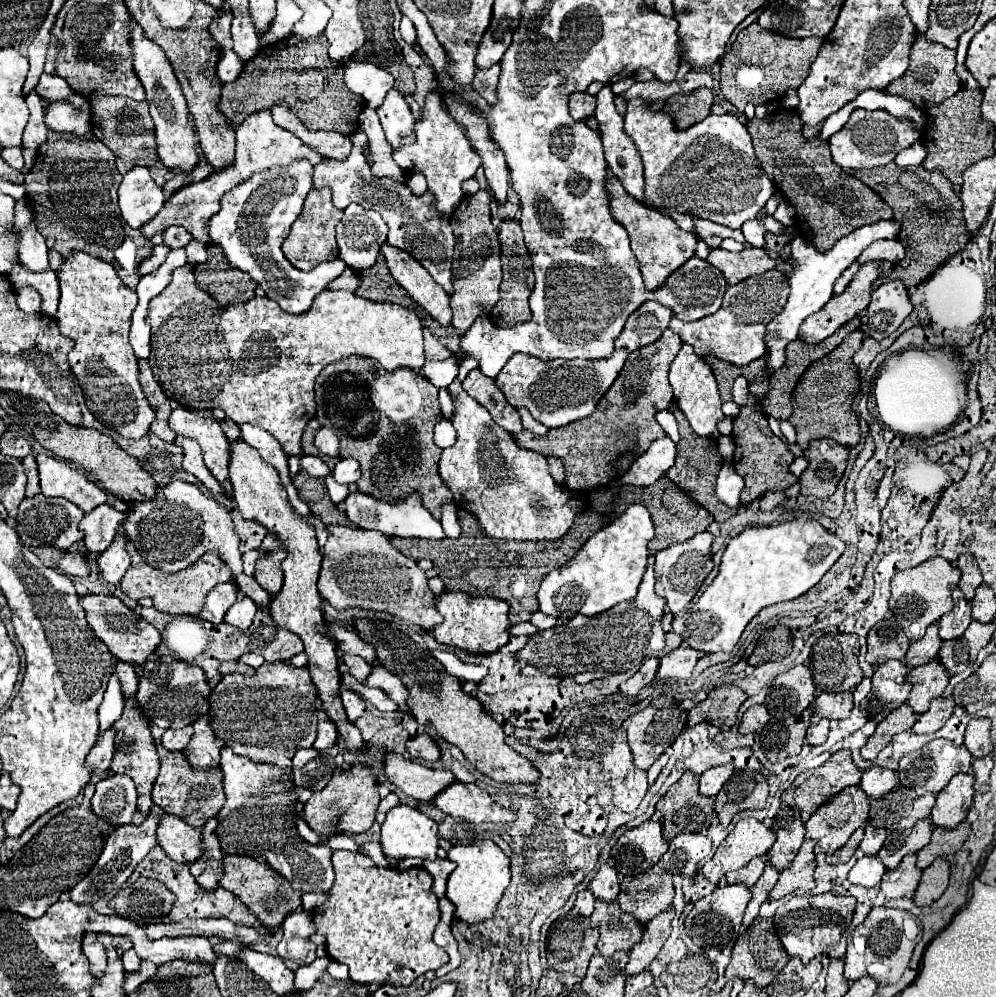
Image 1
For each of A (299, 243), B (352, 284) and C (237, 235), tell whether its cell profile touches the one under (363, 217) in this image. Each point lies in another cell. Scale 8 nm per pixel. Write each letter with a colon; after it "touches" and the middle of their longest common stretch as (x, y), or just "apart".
A: touches (335, 235)
B: touches (353, 268)
C: touches (343, 261)

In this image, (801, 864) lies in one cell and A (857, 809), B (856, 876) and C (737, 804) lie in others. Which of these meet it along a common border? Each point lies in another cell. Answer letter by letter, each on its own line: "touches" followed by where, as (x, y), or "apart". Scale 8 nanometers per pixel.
A: touches (814, 844)
B: apart
C: apart

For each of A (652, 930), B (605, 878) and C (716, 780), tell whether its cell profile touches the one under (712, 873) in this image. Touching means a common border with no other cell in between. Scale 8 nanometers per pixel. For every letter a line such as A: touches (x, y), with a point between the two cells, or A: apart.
A: apart
B: apart
C: apart

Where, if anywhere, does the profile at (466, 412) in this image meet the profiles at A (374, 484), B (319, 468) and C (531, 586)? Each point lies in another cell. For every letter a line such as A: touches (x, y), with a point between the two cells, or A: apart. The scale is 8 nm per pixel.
A: touches (441, 477)
B: apart
C: touches (515, 539)

